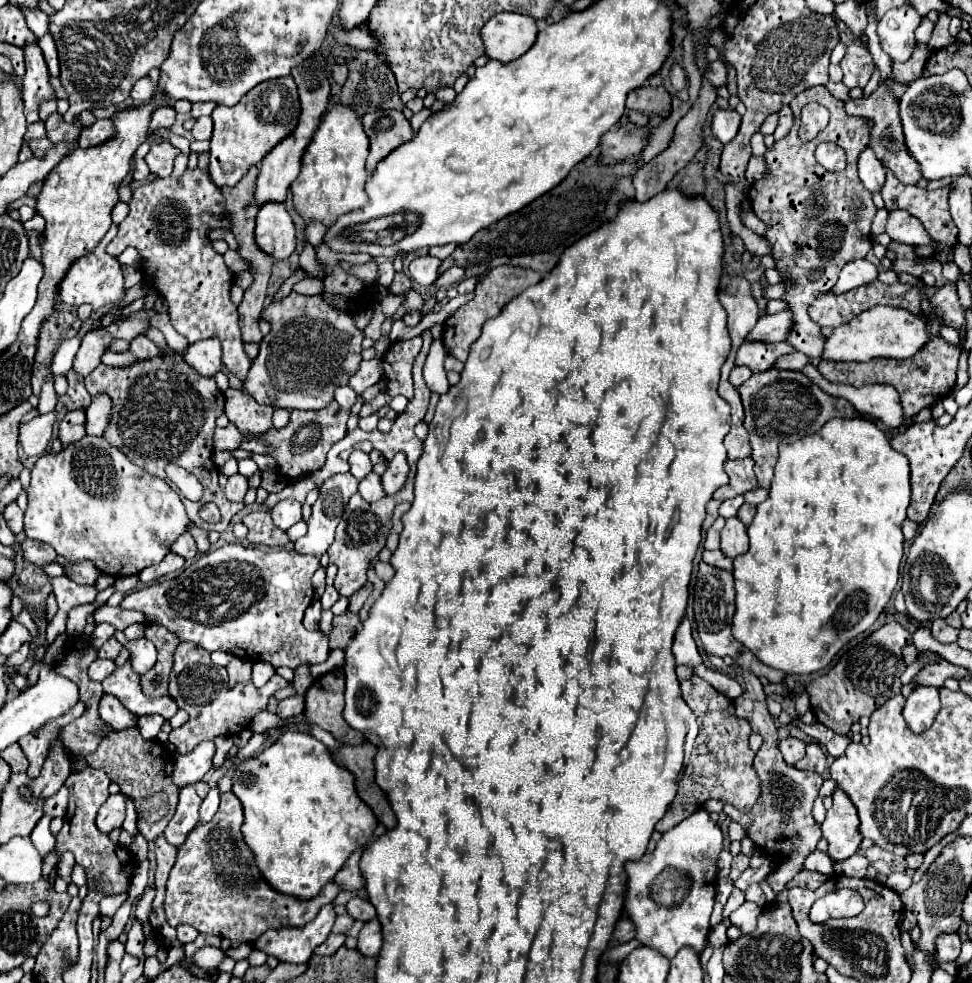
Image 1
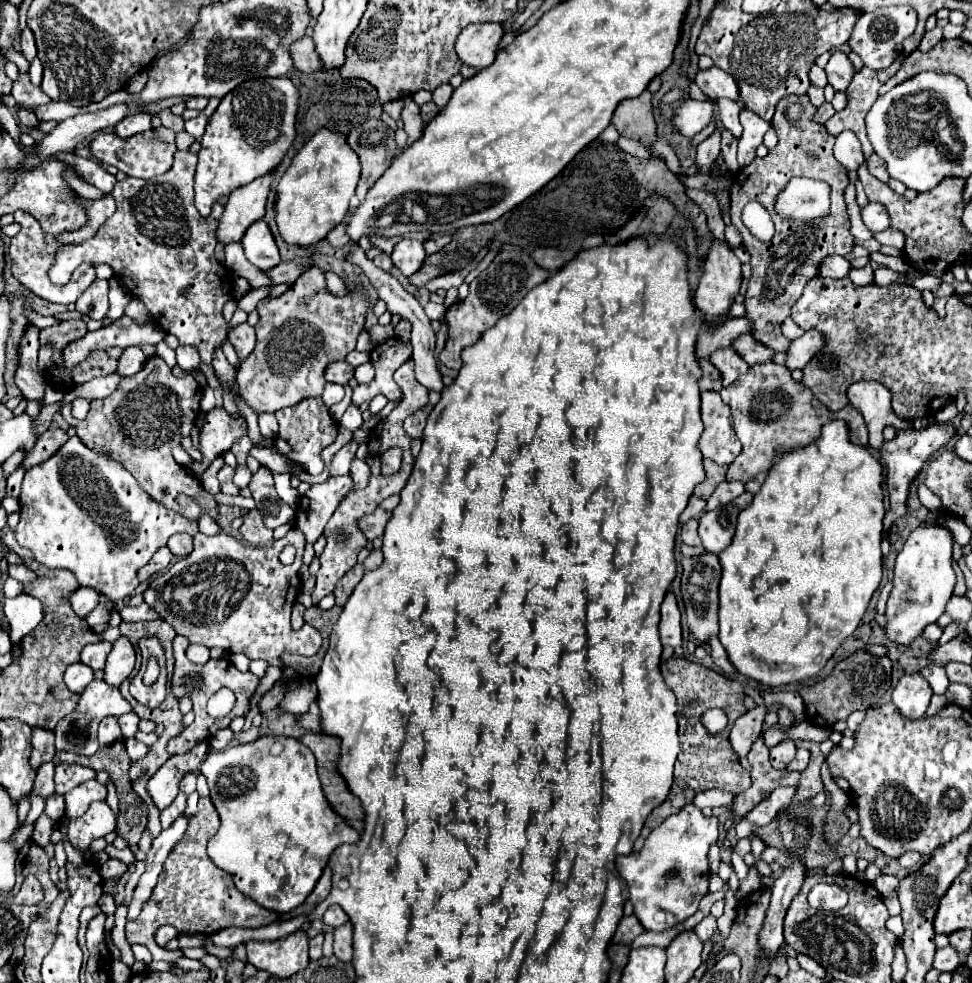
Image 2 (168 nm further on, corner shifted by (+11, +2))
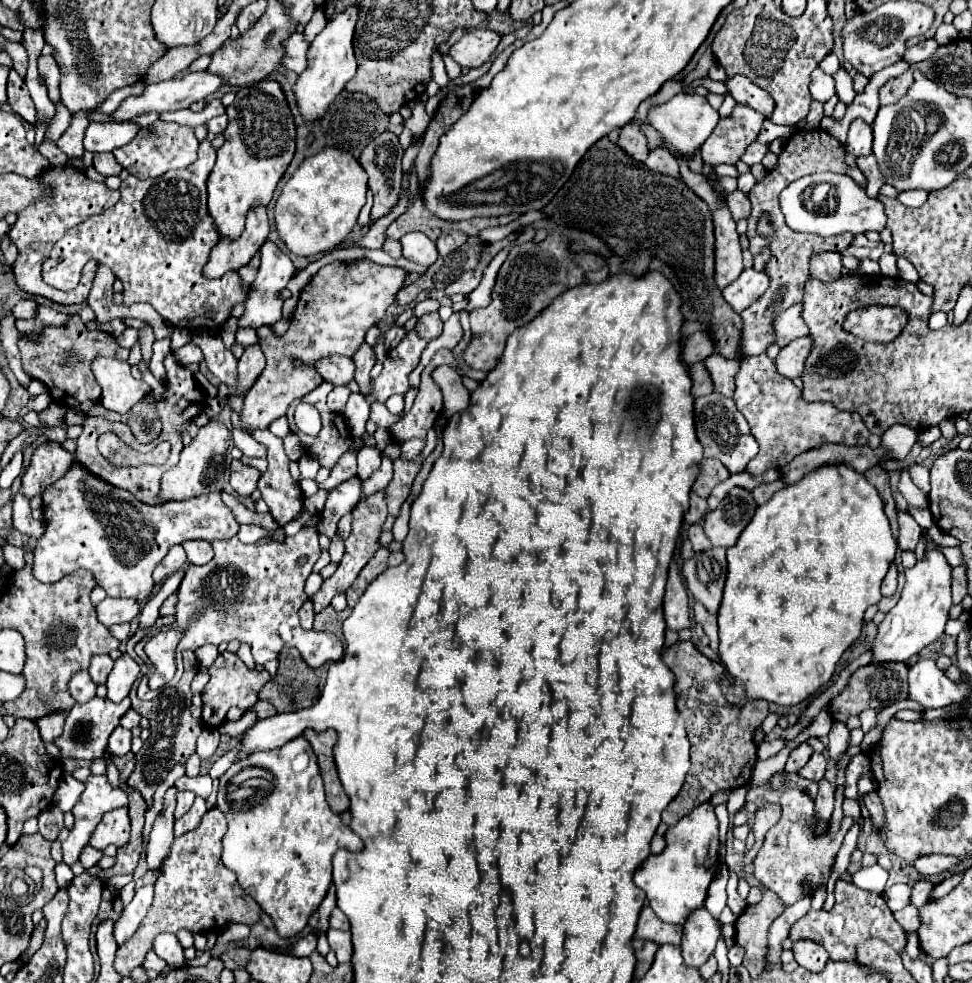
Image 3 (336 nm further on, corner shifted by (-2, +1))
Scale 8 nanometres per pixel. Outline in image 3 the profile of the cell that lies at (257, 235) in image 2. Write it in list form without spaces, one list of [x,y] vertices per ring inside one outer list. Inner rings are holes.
[[[265,241],[261,245],[259,253],[261,253],[259,275],[253,281],[253,293],[245,301],[245,313],[239,319],[239,327],[259,329],[261,325],[275,325],[281,319],[281,305],[283,305],[283,299],[279,297],[279,291],[285,289],[287,281],[295,275],[295,267],[293,267],[291,259],[273,241]]]

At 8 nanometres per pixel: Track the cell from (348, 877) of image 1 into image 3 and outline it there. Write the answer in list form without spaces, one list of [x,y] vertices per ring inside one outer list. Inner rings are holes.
[[[331,885],[329,891],[327,891],[327,895],[325,895],[325,899],[323,899],[323,903],[319,905],[319,909],[317,909],[317,911],[311,915],[311,919],[309,919],[309,925],[311,925],[315,931],[327,931],[327,929],[329,929],[327,923],[329,923],[331,911],[335,909],[335,903],[337,903],[335,885]]]

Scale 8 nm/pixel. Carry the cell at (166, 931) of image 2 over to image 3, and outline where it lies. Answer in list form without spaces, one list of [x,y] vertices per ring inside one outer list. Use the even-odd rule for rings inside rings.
[[[161,933],[157,935],[155,943],[153,943],[153,951],[167,961],[167,965],[171,967],[183,967],[185,965],[185,955],[183,955],[183,947],[177,939],[177,935],[173,933]]]

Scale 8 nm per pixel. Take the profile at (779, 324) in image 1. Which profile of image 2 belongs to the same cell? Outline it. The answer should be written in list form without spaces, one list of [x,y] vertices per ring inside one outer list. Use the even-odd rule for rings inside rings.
[[[732,318],[720,326],[700,330],[696,338],[696,356],[702,358],[702,356],[712,354],[714,350],[726,348],[732,344],[734,338],[738,338],[740,334],[748,334],[748,332],[752,332],[752,326],[746,318]]]

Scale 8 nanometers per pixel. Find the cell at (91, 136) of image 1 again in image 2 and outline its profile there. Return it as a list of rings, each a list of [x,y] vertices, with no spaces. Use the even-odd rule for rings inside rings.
[[[150,128],[146,132],[134,134],[130,138],[118,138],[112,132],[106,134],[98,134],[92,144],[90,144],[90,152],[102,160],[108,162],[112,166],[116,166],[120,172],[124,172],[126,176],[134,176],[134,178],[152,178],[152,176],[160,176],[164,172],[168,172],[168,168],[172,166],[172,158],[176,154],[176,132],[170,128]]]

